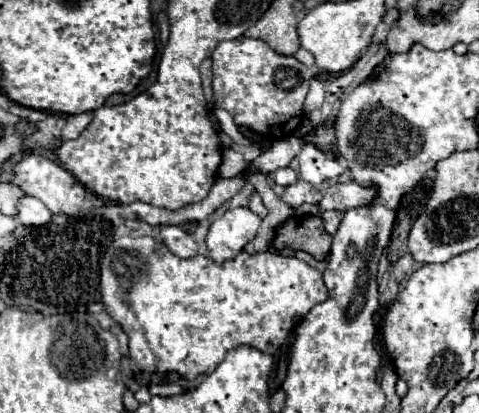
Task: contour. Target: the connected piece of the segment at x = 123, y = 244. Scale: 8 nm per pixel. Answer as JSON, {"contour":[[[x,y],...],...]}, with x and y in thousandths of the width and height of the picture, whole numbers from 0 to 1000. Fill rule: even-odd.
{"contour":[[[317,574],[238,579],[213,627],[209,695],[213,734],[238,777],[259,792],[271,821],[271,864],[288,889],[313,903],[367,898],[388,918],[443,903],[463,879],[468,860],[497,835],[576,855],[614,787],[622,787],[656,738],[685,724],[672,661],[622,622],[593,622],[568,608],[530,617],[505,608],[489,632],[455,646],[443,627],[422,617],[376,627]]]}

